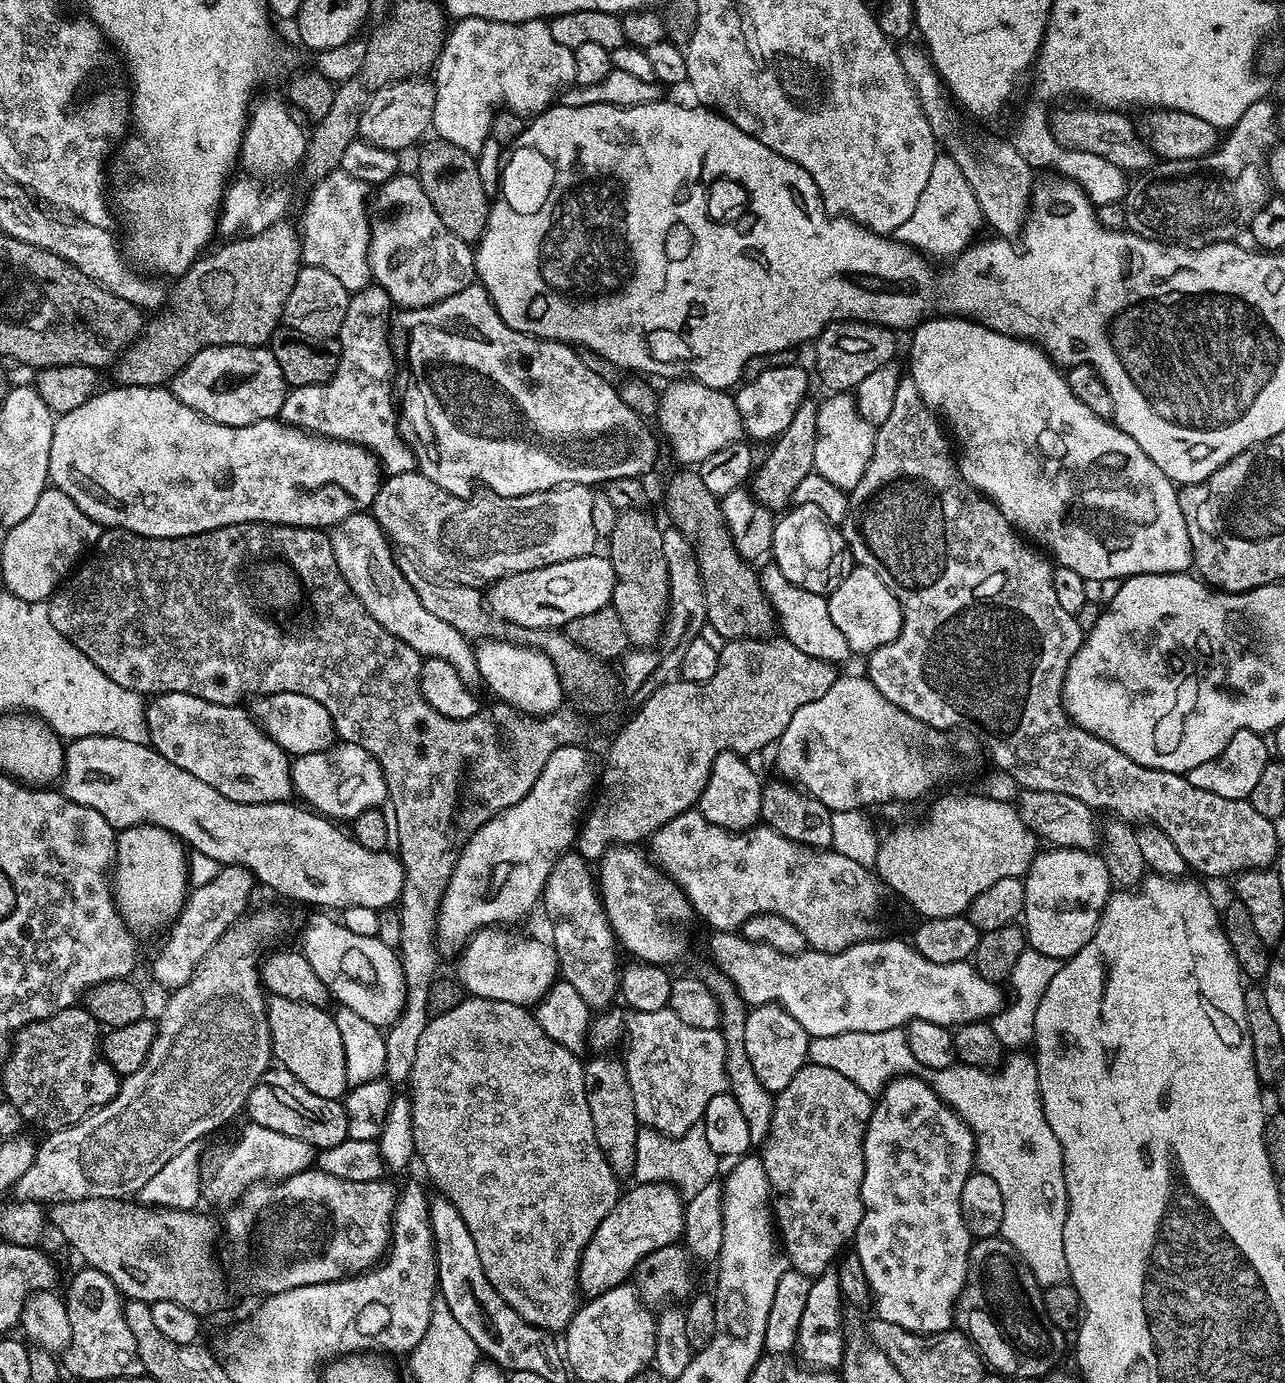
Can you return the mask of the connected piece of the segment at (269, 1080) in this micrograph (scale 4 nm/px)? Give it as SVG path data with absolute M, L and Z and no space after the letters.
M279 1066L269 1067L267 1072L261 1074L260 1079L248 1089L247 1100L247 1119L251 1123L266 1126L266 1130L278 1130L290 1138L298 1138L305 1146L321 1150L348 1139L348 1120L343 1107L337 1101L310 1094L310 1090L306 1090L294 1074Z

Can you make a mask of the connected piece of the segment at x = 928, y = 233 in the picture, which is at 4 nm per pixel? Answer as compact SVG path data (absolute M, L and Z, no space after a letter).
M946 152L939 153L935 160L935 170L930 174L930 181L918 198L918 204L910 218L899 227L896 233L901 243L920 252L927 252L938 256L954 258L960 255L971 242L984 219L981 204L973 192L965 175L962 174L960 164Z

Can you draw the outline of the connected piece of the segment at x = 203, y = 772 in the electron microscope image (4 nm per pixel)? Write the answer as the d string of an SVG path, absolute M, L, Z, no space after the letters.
M162 692L153 695L145 707L145 722L149 728L148 744L152 751L166 758L166 762L172 762L182 770L190 770L194 778L206 782L206 786L212 786L222 798L230 798L230 802L269 804L279 800L287 801L294 792L290 757L261 731L245 709L244 712L240 706L206 702L202 698L194 698L192 694Z

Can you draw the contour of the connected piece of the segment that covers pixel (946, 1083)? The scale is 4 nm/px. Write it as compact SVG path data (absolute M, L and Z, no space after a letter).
M1031 1055L1011 1056L999 1065L998 1070L971 1068L969 1064L957 1062L940 1071L929 1073L928 1081L933 1090L968 1123L969 1130L976 1138L975 1167L994 1178L994 1182L998 1182L998 1190L1002 1190L1004 1217L1000 1223L999 1235L1027 1264L1037 1284L1063 1285L1068 1276L1062 1246L1064 1219L1068 1216L1064 1151L1058 1138L1054 1138L1054 1130L1050 1130L1040 1106L1035 1059Z

